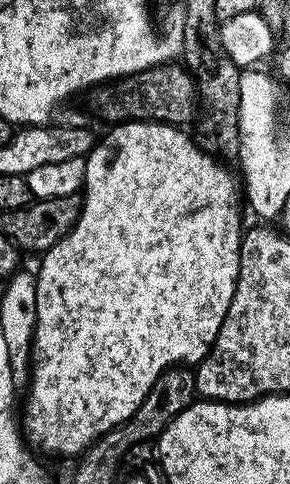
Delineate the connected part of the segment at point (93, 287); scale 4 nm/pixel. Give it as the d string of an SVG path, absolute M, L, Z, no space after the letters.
M116 123L109 130L103 139L101 136L100 142L90 154L85 156L86 182L81 196L82 212L76 225L41 256L42 264L36 267L36 329L30 350L30 381L25 392L26 412L20 415L20 427L31 448L39 447L50 455L81 456L101 435L134 416L144 397L148 397L148 389L152 389L166 368L201 363L216 341L218 324L224 321L226 307L232 305L240 269L244 195L239 180L234 180L233 173L222 164L225 162L199 147L193 134L185 135L181 126L172 123Z

